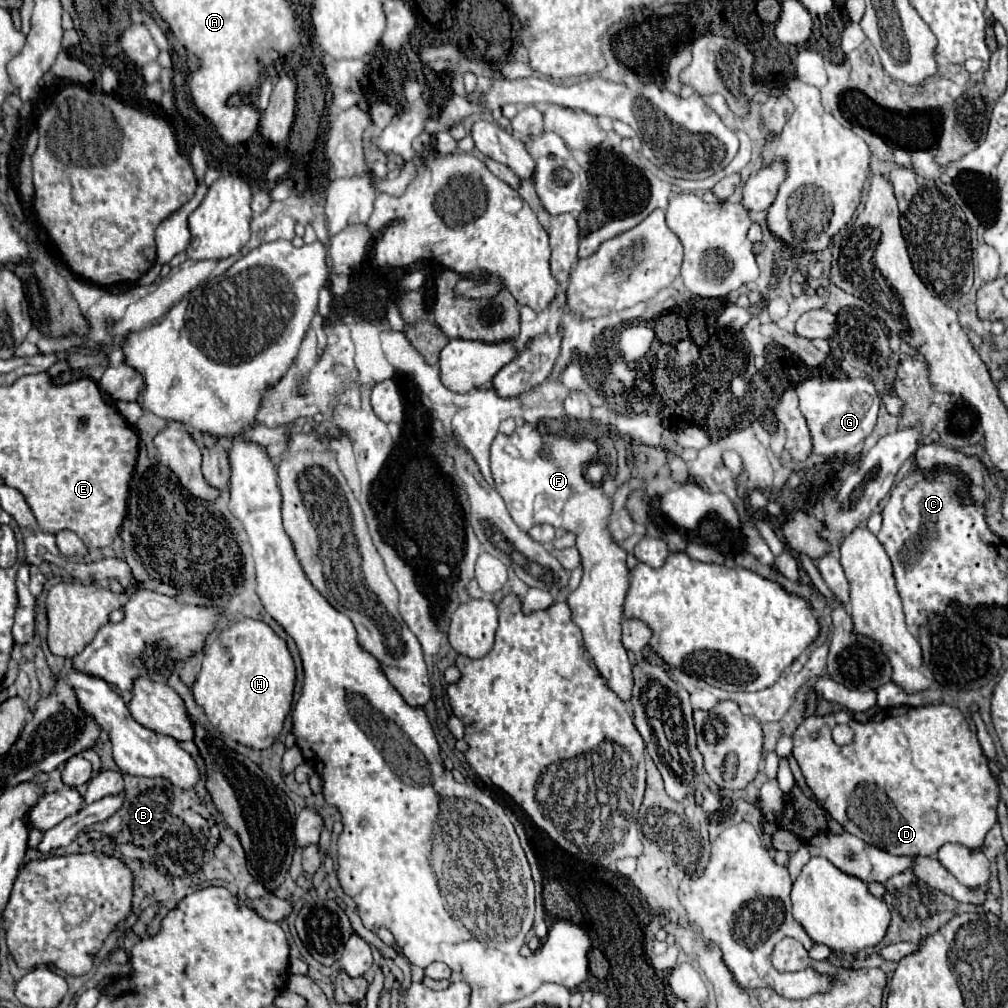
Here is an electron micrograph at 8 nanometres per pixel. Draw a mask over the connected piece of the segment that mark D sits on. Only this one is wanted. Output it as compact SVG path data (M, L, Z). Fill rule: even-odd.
M947 703L925 707L901 705L879 711L867 723L857 723L845 711L825 717L811 715L793 733L793 755L809 789L827 813L847 833L853 833L865 843L891 855L933 857L945 843L959 843L969 849L979 849L985 835L997 823L997 781L987 767L979 739L969 729L965 715ZM839 723L853 727L853 743L835 745L831 731Z

